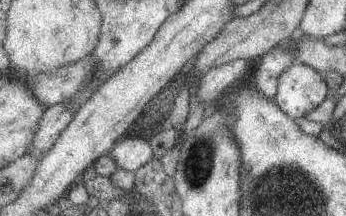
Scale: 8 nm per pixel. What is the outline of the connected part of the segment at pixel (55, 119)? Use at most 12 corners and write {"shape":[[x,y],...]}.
{"shape":[[66,102],[50,106],[28,154],[44,157],[76,115]]}

